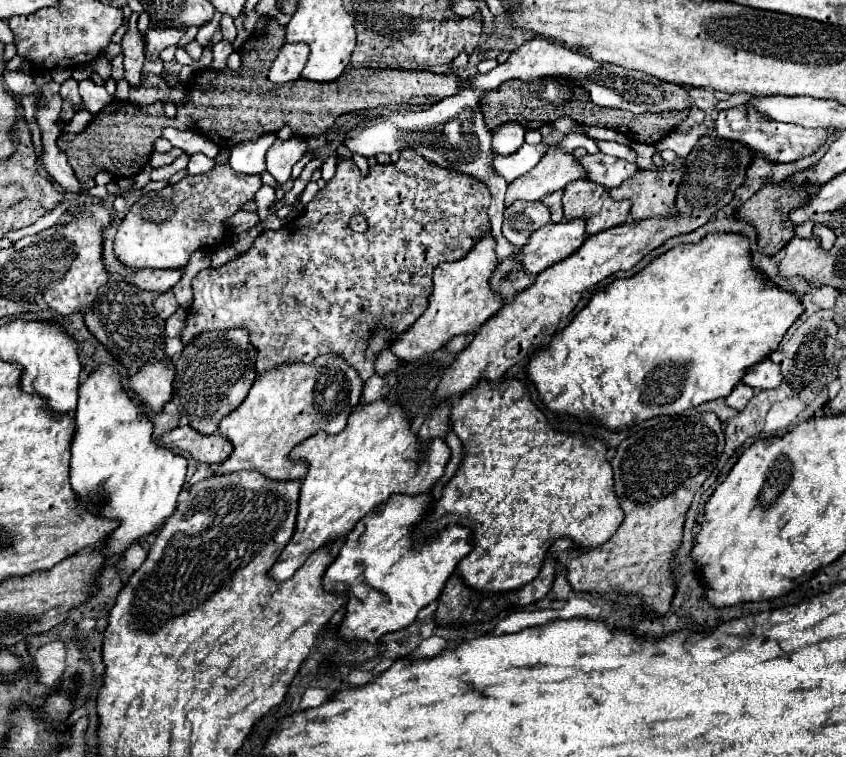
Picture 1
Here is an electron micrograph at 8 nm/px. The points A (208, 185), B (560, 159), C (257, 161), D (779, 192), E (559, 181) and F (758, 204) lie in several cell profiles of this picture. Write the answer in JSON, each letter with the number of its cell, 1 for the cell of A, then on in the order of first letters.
{"A":1,"B":2,"C":3,"D":4,"E":2,"F":4}

